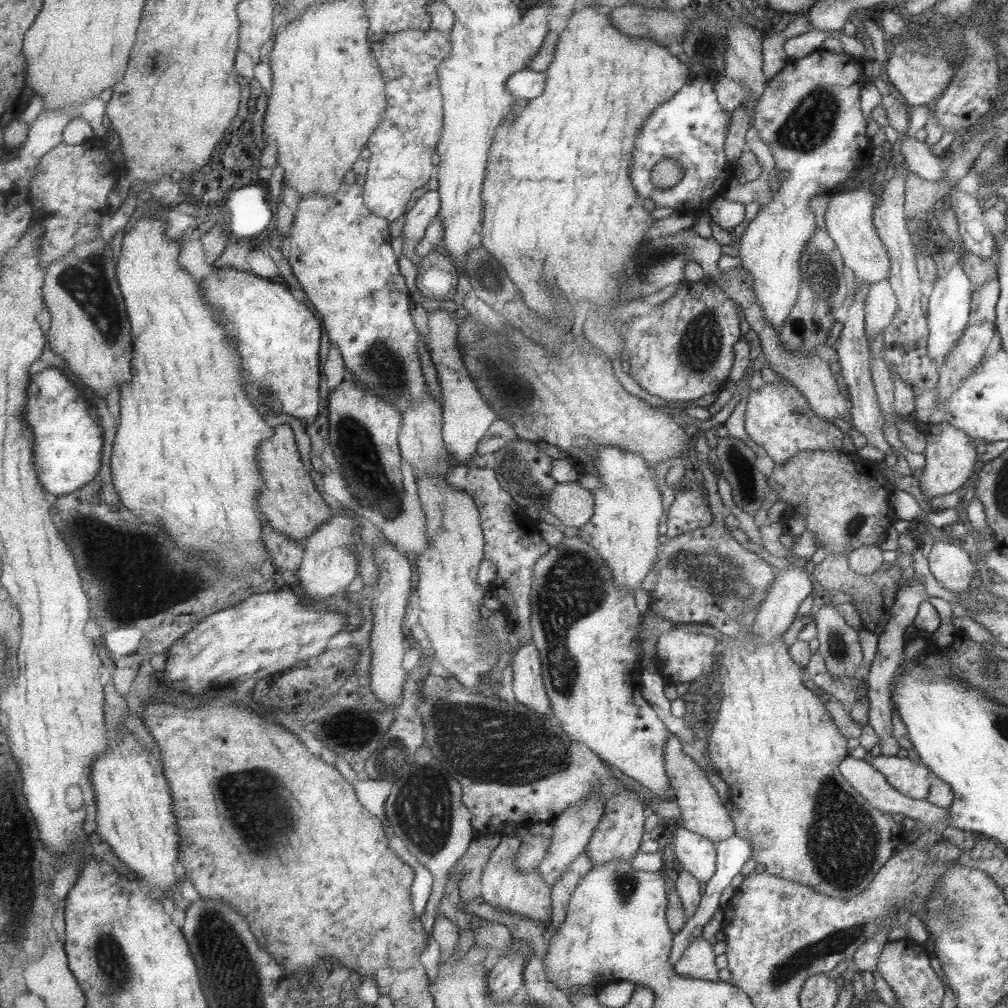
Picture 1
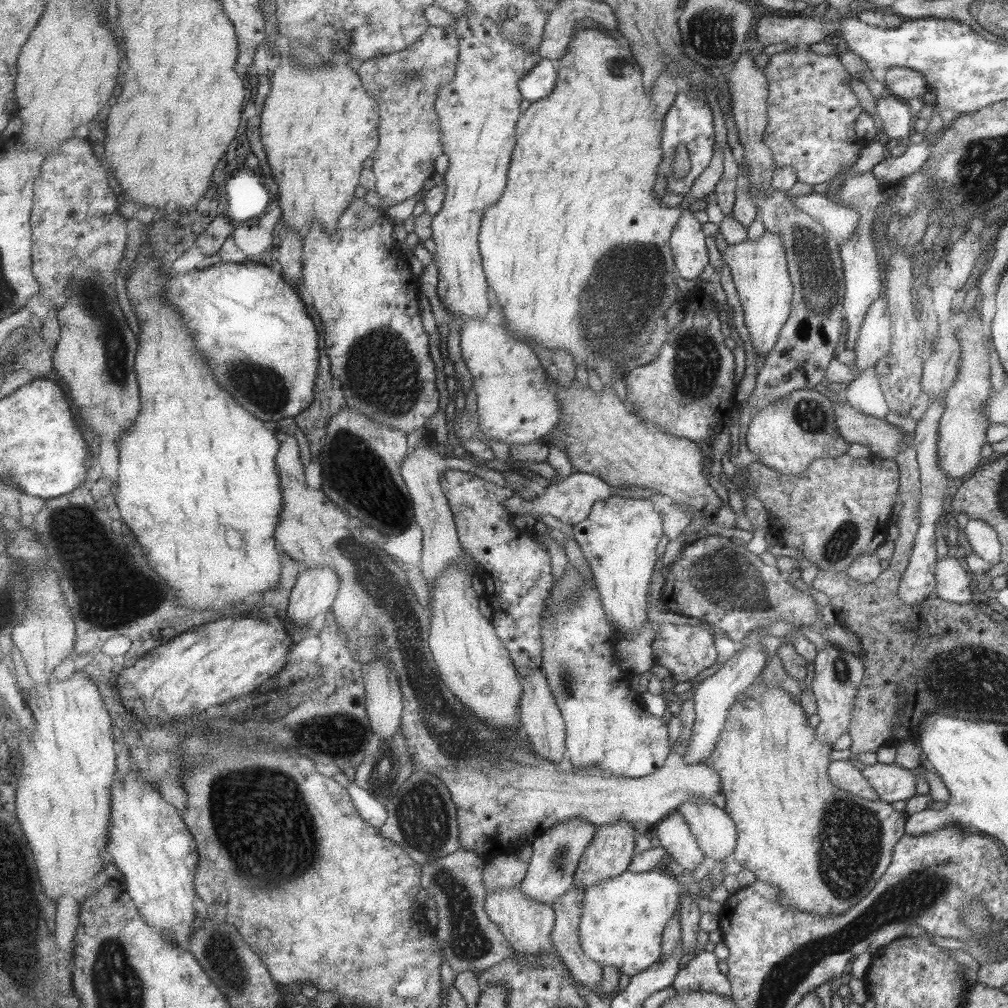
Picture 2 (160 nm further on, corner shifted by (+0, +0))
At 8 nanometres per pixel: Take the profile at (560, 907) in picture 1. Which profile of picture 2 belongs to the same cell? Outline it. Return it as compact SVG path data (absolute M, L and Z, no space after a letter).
M574 888L569 890L565 895L554 900L551 904L556 919L553 924L552 945L558 952L560 960L565 965L567 971L571 973L572 980L579 982L589 992L596 993L601 998L604 998L605 993L600 991L601 969L602 966L595 961L592 961L581 948L580 938L578 937L577 926L579 926L580 914L582 911L582 899L584 898L583 888Z

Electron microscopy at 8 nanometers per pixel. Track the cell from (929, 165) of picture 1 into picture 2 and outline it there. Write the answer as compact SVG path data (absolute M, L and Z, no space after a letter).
M889 94L875 101L875 113L881 120L883 132L888 138L895 138L899 145L910 144L908 136L913 132L911 124L913 116L905 101Z

